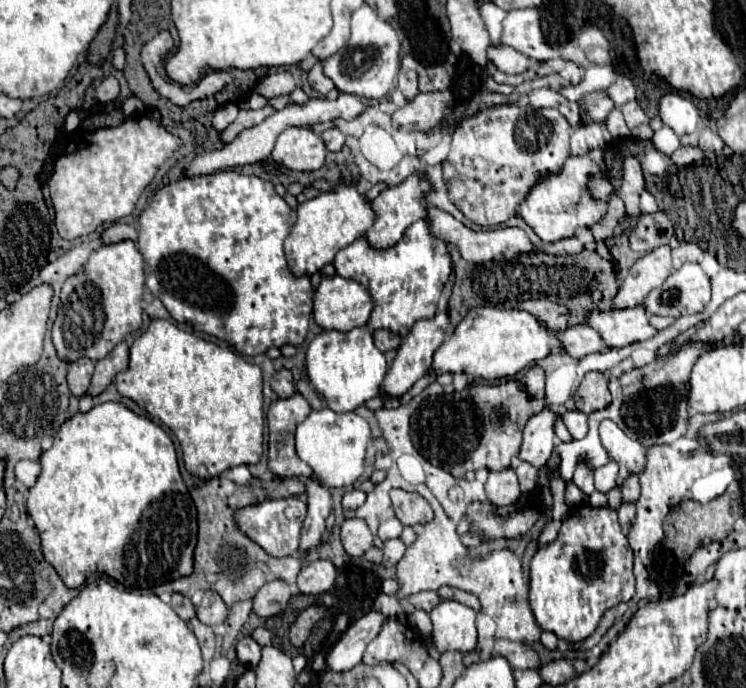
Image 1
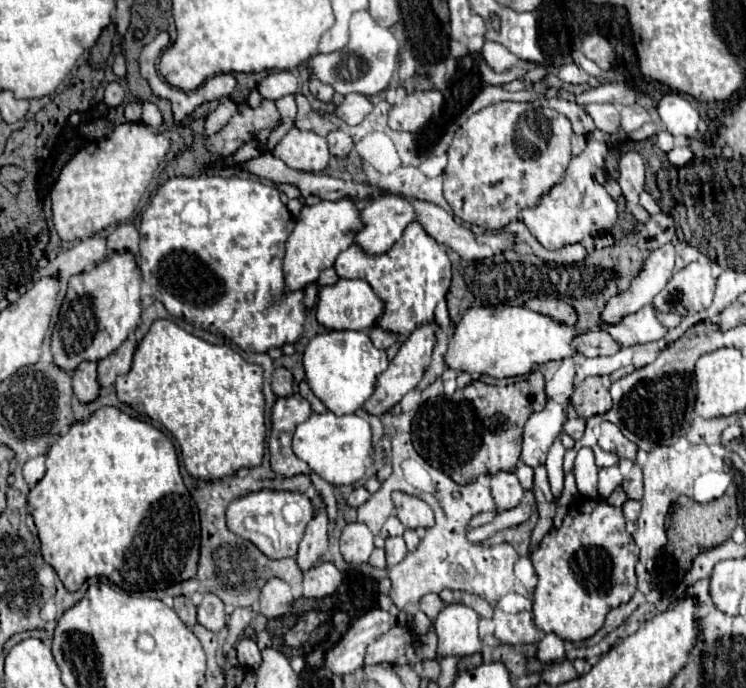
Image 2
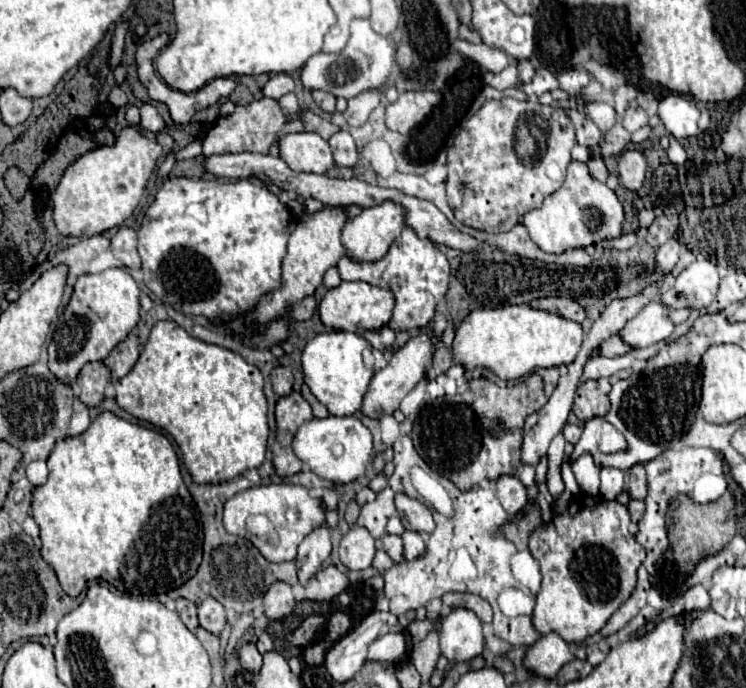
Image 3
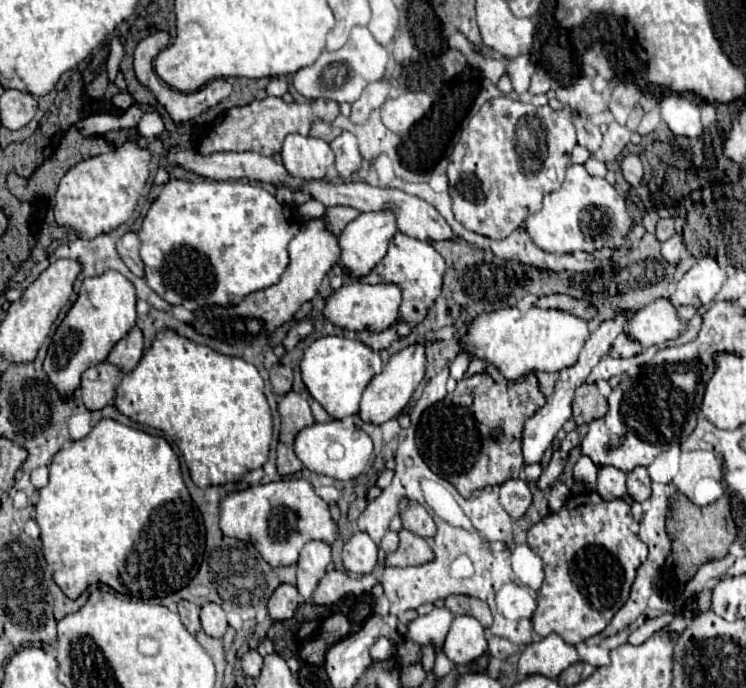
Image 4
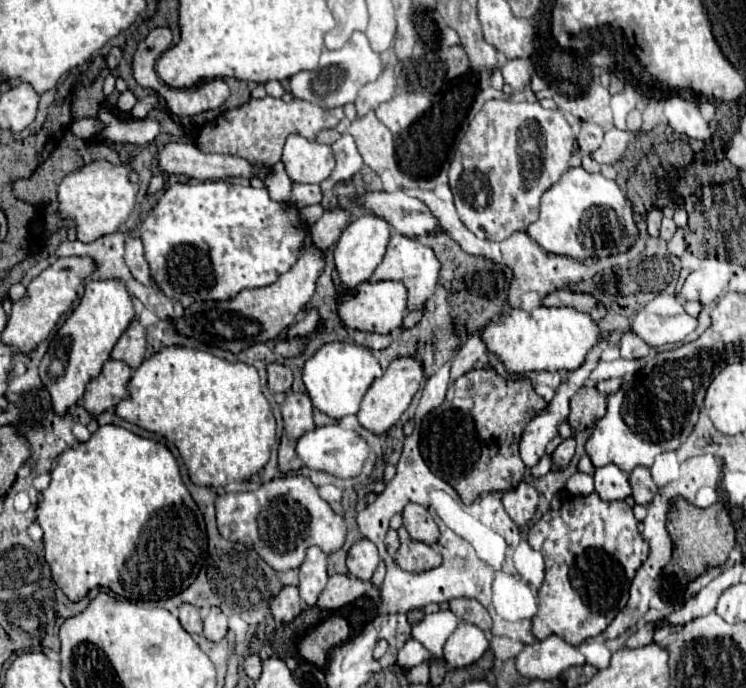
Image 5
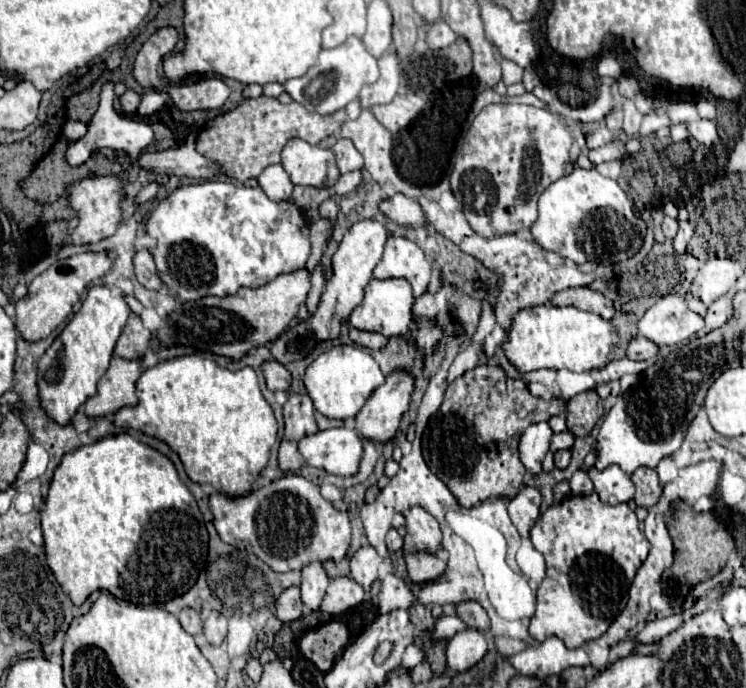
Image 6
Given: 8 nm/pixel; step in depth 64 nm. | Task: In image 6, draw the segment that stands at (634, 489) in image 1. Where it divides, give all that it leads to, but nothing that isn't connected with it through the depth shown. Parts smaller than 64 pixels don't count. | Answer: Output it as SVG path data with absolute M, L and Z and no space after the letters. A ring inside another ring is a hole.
M640 468L640 470L636 470L632 474L632 482L636 486L634 502L638 506L650 508L650 506L654 506L660 500L660 496L662 496L662 484L658 480L656 470L652 470L652 468Z

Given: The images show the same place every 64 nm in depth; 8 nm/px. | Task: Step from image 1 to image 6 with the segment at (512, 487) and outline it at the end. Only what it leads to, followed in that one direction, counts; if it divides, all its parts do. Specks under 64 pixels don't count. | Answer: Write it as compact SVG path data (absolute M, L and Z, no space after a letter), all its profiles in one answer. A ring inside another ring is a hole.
M524 486L512 500L508 500L508 514L522 538L528 538L530 528L538 522L540 502L542 502L540 492L530 486Z

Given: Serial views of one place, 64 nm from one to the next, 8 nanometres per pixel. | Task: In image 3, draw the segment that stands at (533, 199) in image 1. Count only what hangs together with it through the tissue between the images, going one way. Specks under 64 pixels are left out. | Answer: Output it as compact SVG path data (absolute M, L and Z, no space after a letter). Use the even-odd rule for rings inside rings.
M572 162L562 188L544 198L540 210L524 214L522 224L528 228L528 234L538 248L544 252L562 254L566 250L600 244L602 240L620 238L624 226L624 208L618 196L604 182L598 182L588 174L586 164Z

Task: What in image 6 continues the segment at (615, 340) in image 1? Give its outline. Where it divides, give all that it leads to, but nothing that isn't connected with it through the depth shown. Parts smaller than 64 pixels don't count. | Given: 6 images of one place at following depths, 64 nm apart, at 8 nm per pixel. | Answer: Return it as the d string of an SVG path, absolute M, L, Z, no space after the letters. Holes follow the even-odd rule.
M672 294L660 298L638 322L640 336L646 336L658 346L684 342L702 328L704 318L692 312L682 296Z

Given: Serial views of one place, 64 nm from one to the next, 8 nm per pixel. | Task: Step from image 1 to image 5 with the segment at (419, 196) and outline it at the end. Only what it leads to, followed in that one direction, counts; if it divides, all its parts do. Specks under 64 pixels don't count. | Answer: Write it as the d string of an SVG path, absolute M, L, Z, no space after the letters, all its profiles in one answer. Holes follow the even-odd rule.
M374 214L370 216L360 216L356 222L348 224L346 230L342 232L336 250L334 250L334 262L338 270L340 284L336 288L336 298L340 300L344 294L356 294L356 288L362 282L368 282L376 266L382 262L386 244L390 240L390 224L384 218L378 218Z

